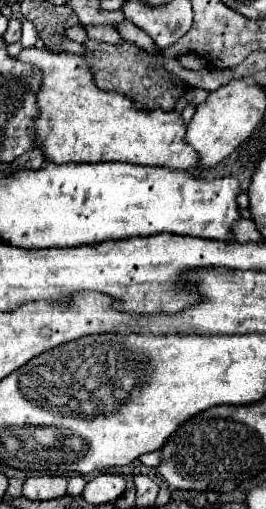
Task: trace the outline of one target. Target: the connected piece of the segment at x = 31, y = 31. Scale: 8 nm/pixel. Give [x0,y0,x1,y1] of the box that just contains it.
[20,19,38,47]

